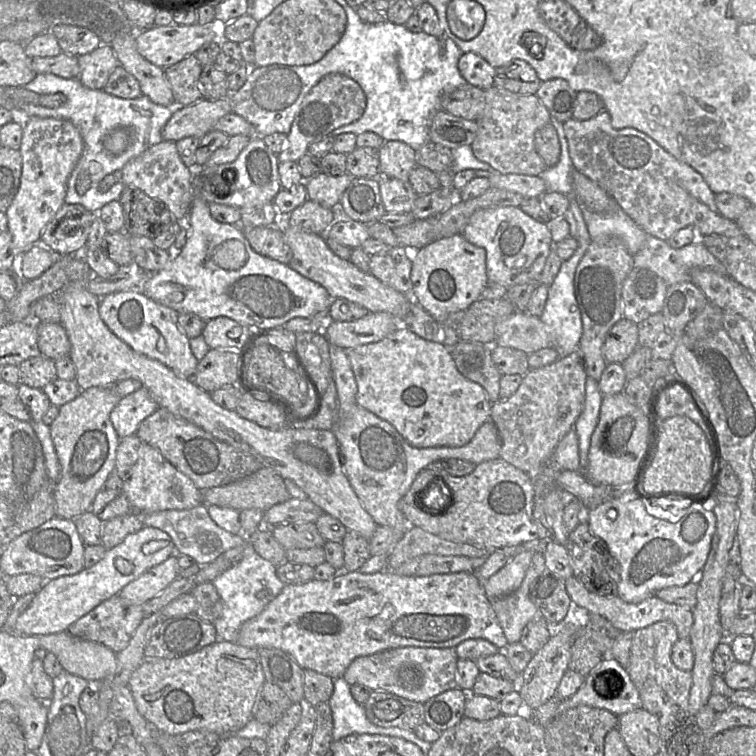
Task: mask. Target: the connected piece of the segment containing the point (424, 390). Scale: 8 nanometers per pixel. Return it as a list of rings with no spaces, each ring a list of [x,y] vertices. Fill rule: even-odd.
[[[405,326],[383,339],[352,349],[344,349],[357,382],[357,404],[392,424],[403,438],[417,448],[460,447],[467,444],[478,428],[491,419],[492,402],[485,389],[462,375],[449,348],[422,338]]]

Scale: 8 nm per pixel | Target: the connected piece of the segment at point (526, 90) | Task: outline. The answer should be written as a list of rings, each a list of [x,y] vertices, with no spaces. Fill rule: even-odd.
[[[523,60],[495,68],[494,86],[514,93],[535,94],[541,82],[532,66]]]

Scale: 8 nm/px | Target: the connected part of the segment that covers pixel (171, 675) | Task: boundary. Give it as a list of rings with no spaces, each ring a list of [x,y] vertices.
[[[218,640],[185,656],[145,659],[132,673],[128,686],[149,724],[176,736],[196,730],[229,734],[241,729],[253,718],[264,683],[257,649]]]

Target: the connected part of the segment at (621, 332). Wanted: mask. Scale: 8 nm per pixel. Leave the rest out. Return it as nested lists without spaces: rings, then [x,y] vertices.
[[[623,317],[609,330],[602,346],[607,363],[623,363],[639,345],[638,324]]]

